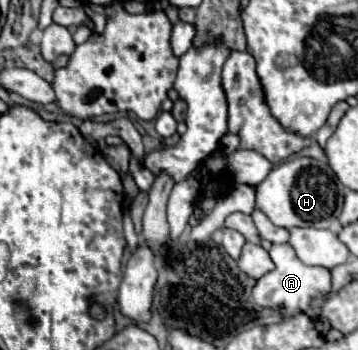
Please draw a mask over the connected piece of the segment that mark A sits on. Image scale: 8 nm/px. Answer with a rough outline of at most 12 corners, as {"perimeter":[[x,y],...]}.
{"perimeter":[[288,243],[252,287],[256,305],[284,317],[332,289],[330,271],[304,265]]}

